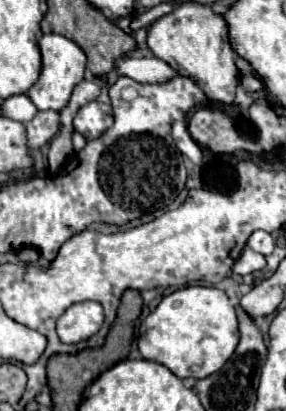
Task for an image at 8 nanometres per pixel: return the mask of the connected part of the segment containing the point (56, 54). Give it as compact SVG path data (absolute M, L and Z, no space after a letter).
M58 33L42 35L38 43L40 43L40 53L42 53L42 73L40 73L40 79L36 81L36 85L30 87L28 97L40 111L48 111L48 109L62 111L68 105L74 87L84 79L86 55L82 49L78 49L78 45L74 45L74 41L70 41Z

